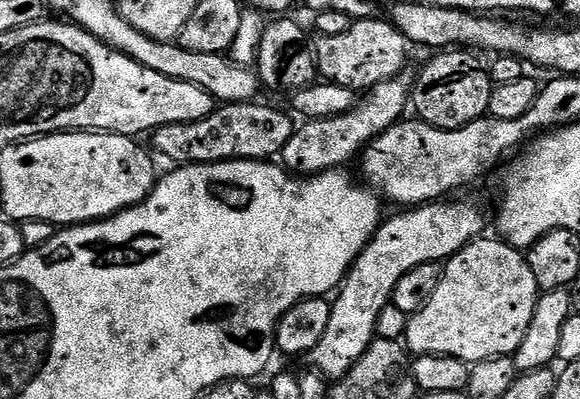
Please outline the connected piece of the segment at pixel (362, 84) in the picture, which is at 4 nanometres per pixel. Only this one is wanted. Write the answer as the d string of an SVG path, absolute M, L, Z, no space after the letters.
M372 18L351 23L345 34L319 36L314 41L313 51L317 72L324 81L352 88L356 94L366 93L381 82L400 75L407 64L409 41L397 30L390 19Z

